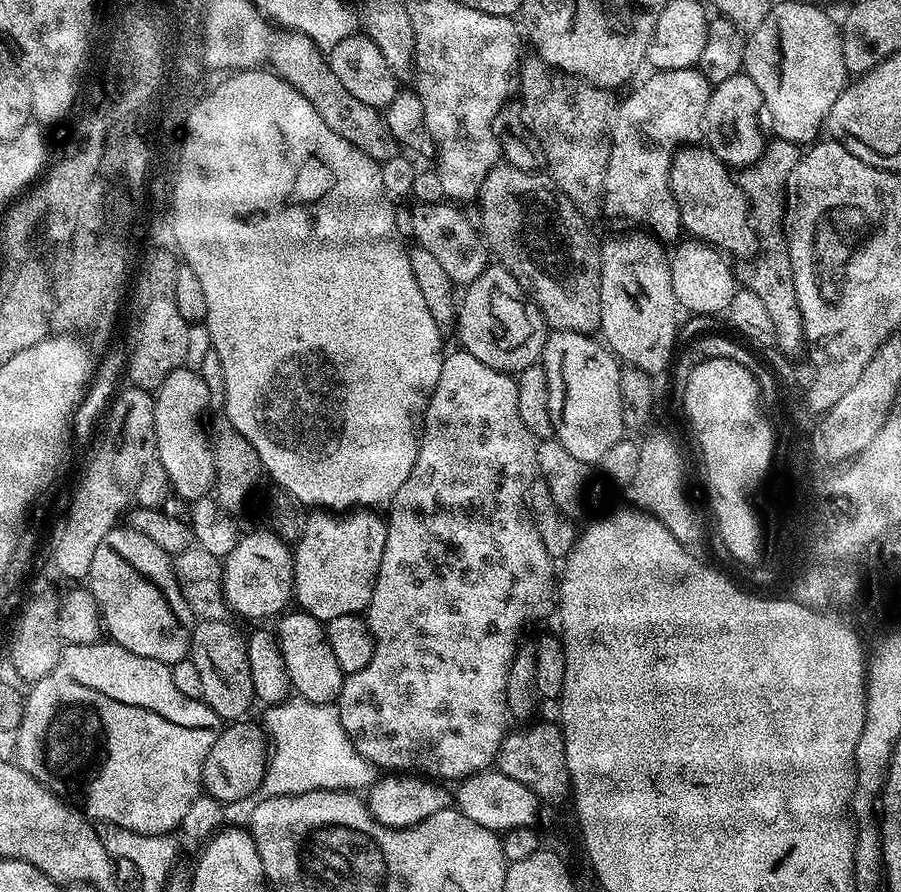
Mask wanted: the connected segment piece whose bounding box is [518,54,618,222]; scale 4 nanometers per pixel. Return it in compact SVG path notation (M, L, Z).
M537 54L523 57L518 73L518 98L524 105L527 131L537 140L553 184L589 222L602 212L612 115L618 103L617 97L612 96L615 95L609 89L560 72Z

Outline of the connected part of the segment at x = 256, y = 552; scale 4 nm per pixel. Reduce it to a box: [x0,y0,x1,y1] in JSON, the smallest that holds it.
[222,530,294,622]

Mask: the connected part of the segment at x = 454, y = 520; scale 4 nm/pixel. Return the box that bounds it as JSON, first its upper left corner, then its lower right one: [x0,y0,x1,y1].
[338,350,554,782]

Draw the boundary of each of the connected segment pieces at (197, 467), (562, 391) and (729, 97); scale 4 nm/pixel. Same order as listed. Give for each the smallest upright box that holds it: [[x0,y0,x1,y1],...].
[[154,368,216,502],[542,331,625,465],[702,71,766,170]]

